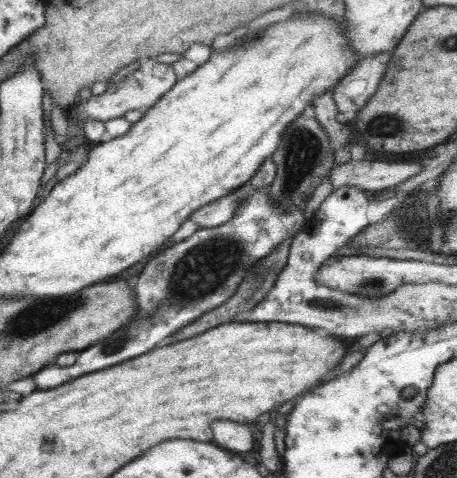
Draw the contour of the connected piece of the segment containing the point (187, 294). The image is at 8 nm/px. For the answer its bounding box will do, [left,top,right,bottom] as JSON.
[31,189,309,389]

